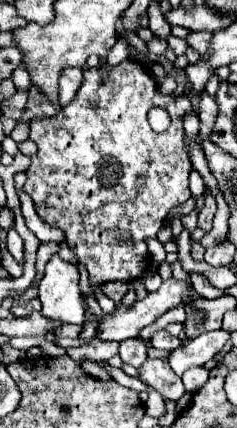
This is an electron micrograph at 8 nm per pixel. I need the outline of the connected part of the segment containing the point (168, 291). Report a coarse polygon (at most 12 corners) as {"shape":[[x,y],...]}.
{"shape":[[169,278],[129,306],[99,320],[97,338],[123,342],[167,310],[189,288]]}

